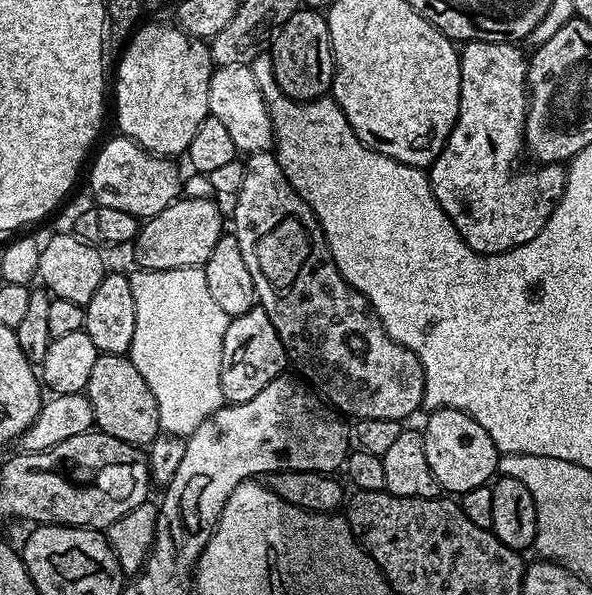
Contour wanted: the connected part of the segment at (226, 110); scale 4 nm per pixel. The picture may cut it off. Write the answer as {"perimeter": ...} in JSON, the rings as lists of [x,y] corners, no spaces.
{"perimeter":[[[220,66],[212,69],[207,109],[210,117],[225,124],[236,151],[254,152],[274,147],[275,130],[271,126],[267,102],[261,96],[261,88],[257,88],[257,76],[253,76],[250,66]]]}

